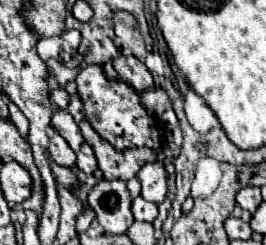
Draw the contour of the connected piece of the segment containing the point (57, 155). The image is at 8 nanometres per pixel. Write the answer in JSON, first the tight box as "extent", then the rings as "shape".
{"extent":[47,133,75,167],"shape":[[[53,133],[49,137],[49,147],[47,147],[51,159],[63,167],[73,167],[75,163],[75,151],[67,145],[67,141],[59,135],[59,133]]]}

